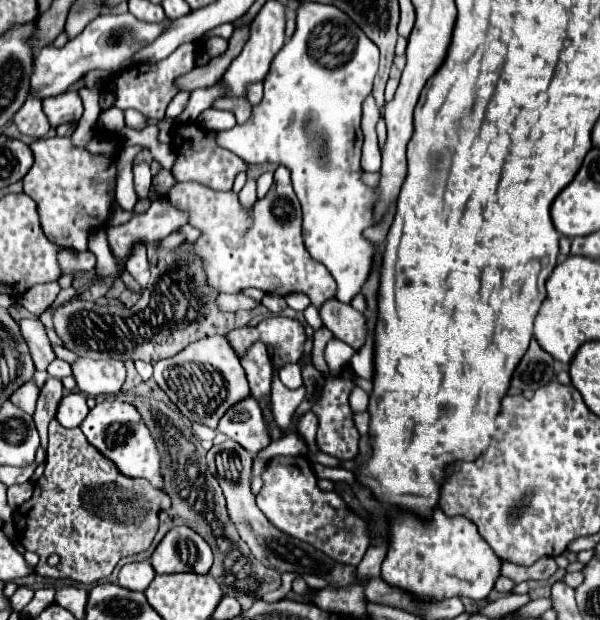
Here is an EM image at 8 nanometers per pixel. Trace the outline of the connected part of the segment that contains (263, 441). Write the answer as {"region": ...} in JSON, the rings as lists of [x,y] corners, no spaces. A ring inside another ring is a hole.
{"region":[[[245,397],[245,401],[233,405],[219,421],[217,431],[237,441],[249,453],[257,453],[269,445],[267,421],[263,419],[261,407],[255,397]]]}

